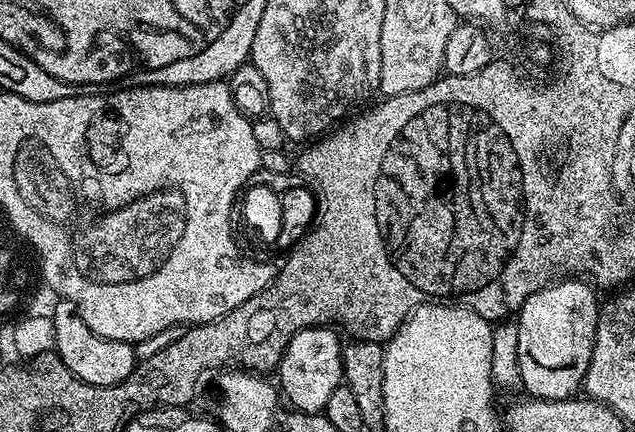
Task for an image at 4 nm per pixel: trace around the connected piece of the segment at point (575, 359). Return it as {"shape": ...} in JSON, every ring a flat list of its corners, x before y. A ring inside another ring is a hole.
{"shape":[[557,279,531,294,516,314,519,327,519,375,524,392,530,398,546,401,568,401,576,389,582,388,587,367,595,347,599,300,593,294,594,286,585,279]]}

